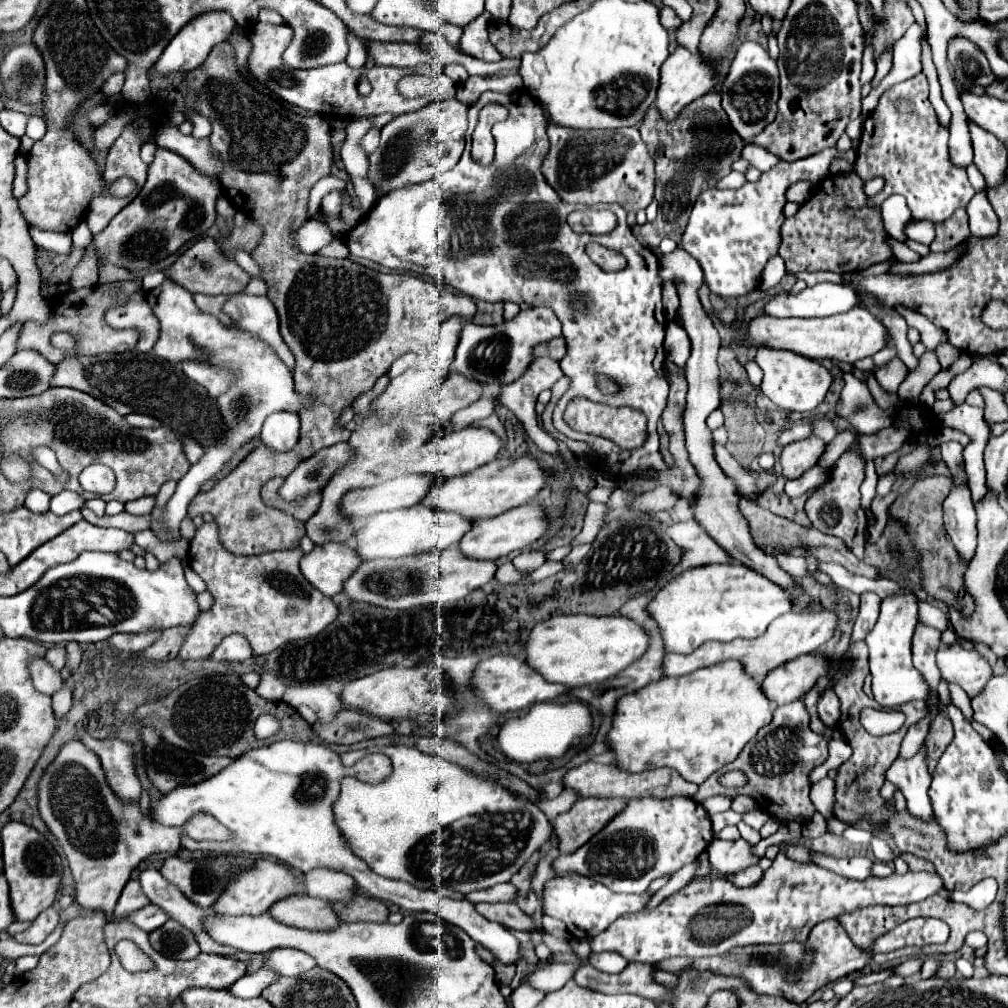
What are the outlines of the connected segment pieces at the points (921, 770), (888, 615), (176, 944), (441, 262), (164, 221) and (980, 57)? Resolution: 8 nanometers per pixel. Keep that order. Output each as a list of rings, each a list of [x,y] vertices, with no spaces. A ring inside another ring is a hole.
[[[924,746],[920,752],[910,758],[910,760],[896,760],[888,770],[886,770],[886,780],[892,782],[902,790],[906,796],[906,808],[914,818],[920,818],[924,822],[934,820],[934,812],[930,806],[928,798],[928,786],[930,786],[930,774],[926,768],[926,756],[924,756]]]
[[[906,592],[904,596],[888,596],[882,600],[880,618],[872,632],[866,636],[868,660],[872,674],[872,694],[874,700],[884,708],[894,708],[910,700],[928,700],[930,686],[924,676],[912,664],[912,634],[918,624],[918,606],[916,596]]]
[[[168,920],[164,926],[150,932],[150,942],[166,958],[192,960],[200,954],[200,948],[198,948],[194,934],[188,932],[186,928],[182,928],[174,920]]]
[[[484,92],[480,100],[470,106],[468,120],[466,150],[460,162],[428,182],[384,194],[366,218],[344,236],[344,244],[356,258],[366,258],[394,270],[432,276],[476,300],[526,302],[530,306],[552,308],[562,322],[568,346],[560,366],[572,380],[568,392],[554,410],[556,430],[568,438],[588,442],[600,452],[600,464],[614,476],[632,476],[640,468],[666,472],[668,466],[660,456],[657,432],[658,418],[668,400],[668,382],[664,378],[666,352],[662,350],[666,316],[660,300],[662,280],[658,276],[658,258],[634,238],[622,206],[612,206],[612,212],[618,216],[618,226],[610,234],[576,234],[568,226],[566,218],[576,206],[560,200],[540,172],[550,142],[546,136],[544,114],[528,94],[518,94],[514,102],[510,94]],[[488,102],[510,106],[510,120],[504,122],[496,138],[496,160],[490,166],[480,166],[470,156],[470,134],[478,122],[478,112]],[[442,226],[452,234],[452,240],[438,240]],[[588,242],[598,242],[622,252],[626,268],[604,272],[588,258]],[[578,290],[586,292],[590,298],[588,312],[584,314],[574,312],[568,306],[568,300]],[[596,372],[608,374],[618,382],[620,392],[616,396],[600,396],[594,380]],[[574,398],[588,398],[590,402],[614,408],[630,406],[642,410],[648,418],[648,442],[636,450],[622,450],[612,440],[572,430],[564,424],[562,416],[568,402]]]
[[[158,146],[156,158],[150,164],[148,180],[138,198],[132,200],[104,232],[94,236],[92,246],[98,262],[108,262],[130,272],[140,272],[174,254],[188,240],[206,232],[216,220],[216,198],[222,188],[216,180],[200,174],[186,158]]]
[[[956,36],[948,42],[948,62],[954,68],[954,80],[962,82],[962,92],[968,92],[968,84],[988,86],[994,82],[994,74],[984,52],[968,38]]]

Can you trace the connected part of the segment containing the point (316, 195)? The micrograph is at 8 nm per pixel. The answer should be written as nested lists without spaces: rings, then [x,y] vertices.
[[[326,176],[326,178],[322,178],[322,180],[312,188],[312,192],[310,192],[310,206],[308,206],[310,216],[316,214],[316,210],[320,208],[322,196],[324,196],[328,190],[342,190],[342,188],[346,188],[346,182],[344,182],[344,180],[340,180],[340,178],[336,178],[336,176]]]

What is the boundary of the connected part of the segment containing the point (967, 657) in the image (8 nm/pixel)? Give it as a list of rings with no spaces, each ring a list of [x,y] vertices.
[[[958,644],[948,648],[940,646],[938,668],[942,672],[942,678],[946,682],[960,684],[968,698],[980,694],[980,690],[984,690],[988,684],[988,678],[992,678],[992,666],[988,660],[978,656],[974,650],[960,648]]]

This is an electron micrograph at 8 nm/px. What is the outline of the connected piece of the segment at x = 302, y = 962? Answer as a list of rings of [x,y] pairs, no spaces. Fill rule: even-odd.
[[[278,948],[278,950],[270,952],[264,966],[270,966],[270,968],[278,966],[274,970],[278,970],[284,976],[298,976],[298,974],[314,968],[314,958],[296,948]]]

